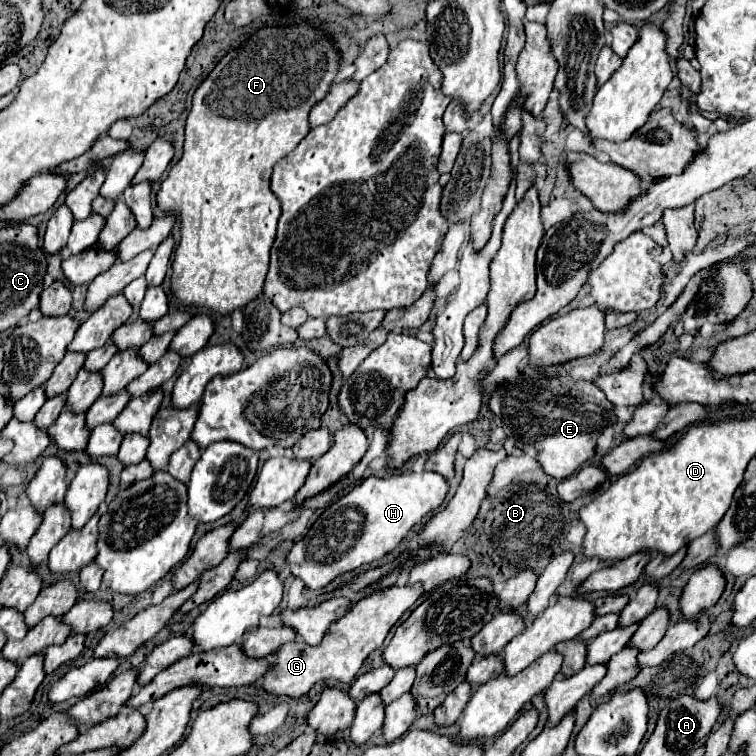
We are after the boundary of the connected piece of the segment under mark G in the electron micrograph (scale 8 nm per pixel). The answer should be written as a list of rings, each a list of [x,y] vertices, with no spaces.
[[[395,584],[389,586],[387,590],[375,590],[363,596],[359,602],[353,604],[353,608],[339,622],[335,622],[329,628],[321,644],[309,646],[297,640],[281,646],[281,650],[277,650],[271,656],[273,668],[257,684],[271,694],[291,696],[291,698],[305,696],[317,682],[337,680],[341,684],[349,684],[359,672],[365,658],[373,650],[383,646],[383,640],[391,630],[391,626],[401,618],[403,612],[407,612],[419,600],[419,596],[423,596],[421,584],[411,584],[411,586]]]

